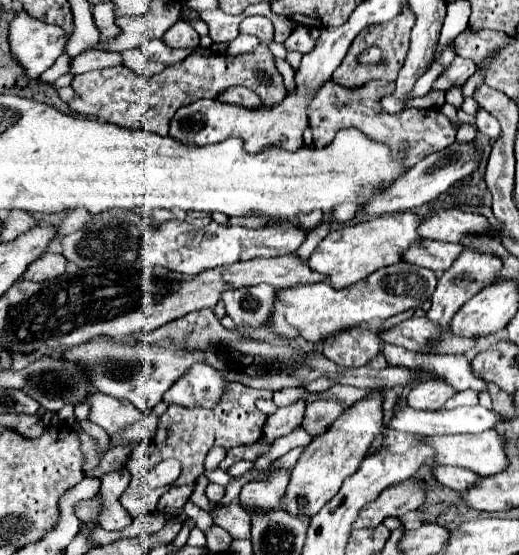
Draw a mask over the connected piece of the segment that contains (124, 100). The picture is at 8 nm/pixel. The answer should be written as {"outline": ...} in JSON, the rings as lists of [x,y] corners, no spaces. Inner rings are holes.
{"outline":[[[263,16],[247,17],[240,24],[240,34],[253,34],[261,41],[257,50],[241,56],[227,56],[227,54],[209,54],[199,56],[191,54],[183,62],[165,68],[159,74],[153,76],[139,76],[127,66],[111,66],[101,68],[93,72],[85,72],[73,78],[71,88],[75,90],[75,98],[69,100],[69,108],[83,116],[95,116],[101,122],[111,122],[121,128],[133,128],[133,130],[149,130],[161,136],[167,136],[171,118],[175,110],[199,100],[199,98],[217,98],[219,92],[227,90],[229,86],[245,86],[253,90],[265,106],[273,106],[275,102],[281,102],[287,94],[287,88],[283,84],[283,76],[277,72],[275,57],[267,44],[273,40],[274,27],[271,21]],[[257,70],[265,70],[271,76],[271,84],[259,84],[253,74]]]}

